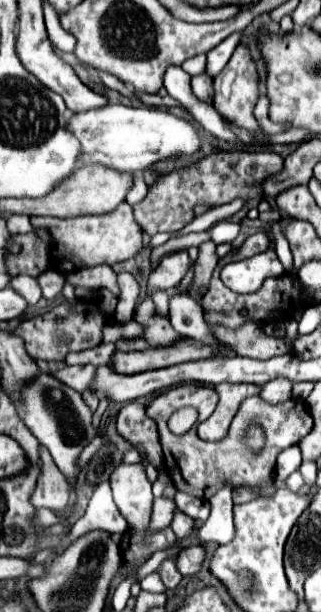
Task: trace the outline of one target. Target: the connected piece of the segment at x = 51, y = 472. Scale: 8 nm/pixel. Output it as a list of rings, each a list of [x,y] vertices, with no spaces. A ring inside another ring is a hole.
[[[39,445],[39,457],[41,457],[41,475],[37,479],[37,487],[29,499],[33,507],[47,507],[55,513],[61,513],[71,497],[71,481],[57,469],[53,457],[49,451]]]

